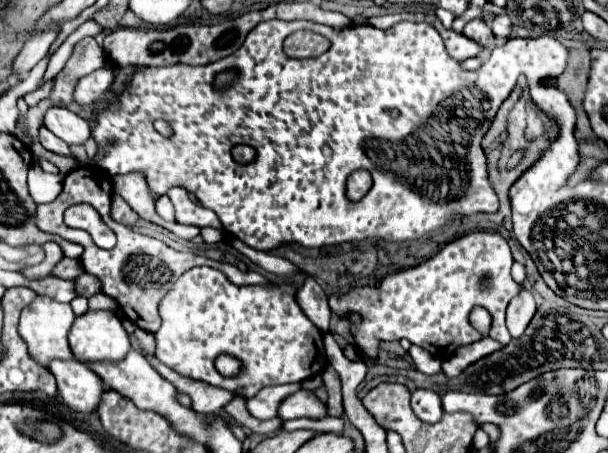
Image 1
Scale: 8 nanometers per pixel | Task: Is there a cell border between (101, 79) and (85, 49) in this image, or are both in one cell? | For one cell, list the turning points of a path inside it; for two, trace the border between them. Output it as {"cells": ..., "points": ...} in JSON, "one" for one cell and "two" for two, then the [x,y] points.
{"cells":"two","points":[[74,104],[73,93],[75,92],[76,84],[84,76],[92,74],[92,72],[108,65]]}

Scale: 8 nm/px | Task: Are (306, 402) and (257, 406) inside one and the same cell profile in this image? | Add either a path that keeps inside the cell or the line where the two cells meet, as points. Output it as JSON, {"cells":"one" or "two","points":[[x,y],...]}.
{"cells":"two","points":[[278,417],[280,404],[288,396],[302,389]]}

